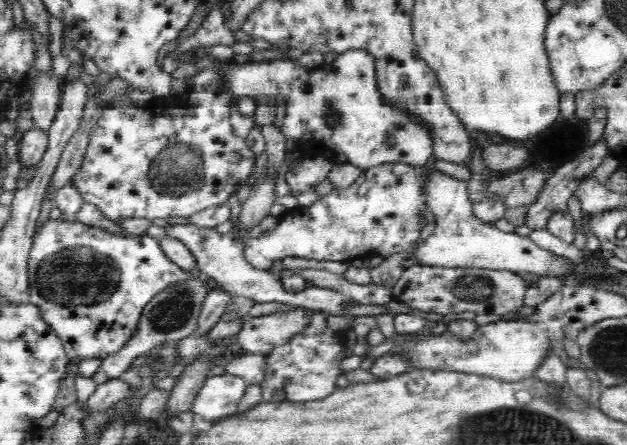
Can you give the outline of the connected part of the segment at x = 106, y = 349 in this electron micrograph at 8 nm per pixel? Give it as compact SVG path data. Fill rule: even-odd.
M49 218L44 221L40 227L37 228L33 237L33 246L30 251L28 261L28 273L29 273L29 286L31 291L31 303L38 308L40 312L41 320L48 324L48 327L52 329L54 334L60 338L64 352L67 355L69 361L86 361L86 360L98 360L104 361L108 355L118 353L122 351L124 346L136 335L139 328L139 321L141 320L143 309L165 289L170 287L178 287L178 285L184 285L193 279L193 275L190 271L182 269L179 265L176 265L173 261L170 261L162 250L158 246L156 239L146 234L134 237L120 237L116 234L110 234L107 231L103 231L100 228L94 226L88 226L78 221L70 221L64 219L52 219Z

